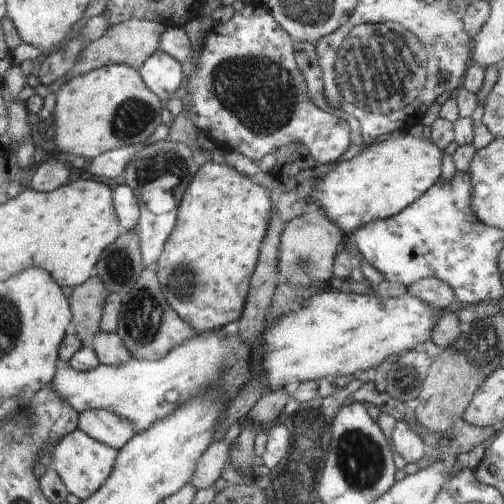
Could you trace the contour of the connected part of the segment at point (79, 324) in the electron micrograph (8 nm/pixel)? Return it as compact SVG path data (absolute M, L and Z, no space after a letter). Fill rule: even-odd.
M95 275L73 288L70 297L74 321L72 329L85 344L101 330L100 320L109 294L102 280Z

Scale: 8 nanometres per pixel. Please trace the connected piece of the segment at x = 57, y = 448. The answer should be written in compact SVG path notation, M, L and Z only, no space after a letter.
M74 429L70 434L63 436L55 443L50 461L52 468L62 479L66 490L70 494L78 496L80 500L86 500L104 486L106 479L113 472L113 467L116 466L119 454L117 449L110 445L94 440L93 437L88 436L80 429Z

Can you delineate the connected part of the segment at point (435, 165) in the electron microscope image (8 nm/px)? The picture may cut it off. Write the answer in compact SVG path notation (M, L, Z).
M418 130L409 131L404 136L388 136L382 142L367 145L354 158L332 165L334 170L330 170L326 176L322 176L316 184L318 188L316 188L315 206L322 208L322 212L326 212L326 216L334 224L338 224L338 228L346 237L349 237L360 226L364 226L372 220L392 218L420 198L431 186L434 186L441 178L442 156L443 151L438 150L438 146Z

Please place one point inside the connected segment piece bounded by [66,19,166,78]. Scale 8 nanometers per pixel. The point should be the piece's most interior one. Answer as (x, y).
(133, 42)

